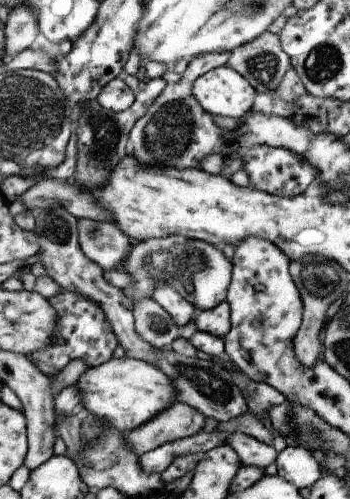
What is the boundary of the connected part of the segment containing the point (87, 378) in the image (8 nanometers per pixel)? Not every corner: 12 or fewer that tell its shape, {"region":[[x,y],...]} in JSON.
{"region":[[112,358],[75,383],[83,414],[132,431],[175,401],[155,365]]}

